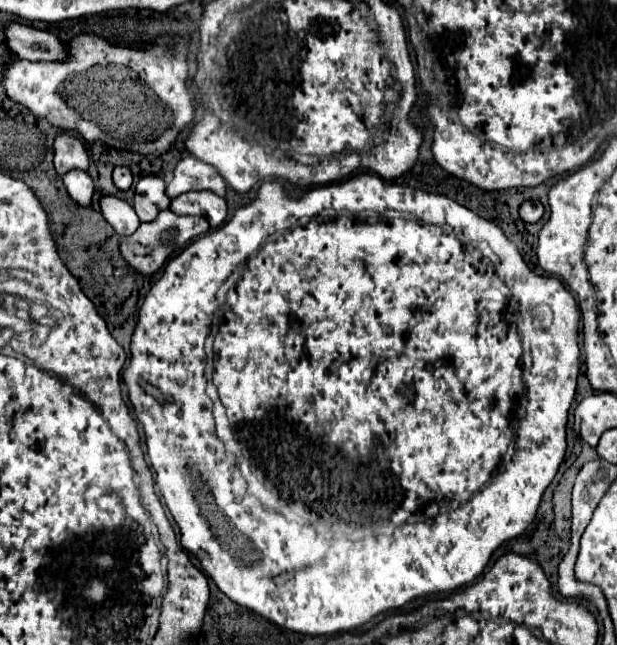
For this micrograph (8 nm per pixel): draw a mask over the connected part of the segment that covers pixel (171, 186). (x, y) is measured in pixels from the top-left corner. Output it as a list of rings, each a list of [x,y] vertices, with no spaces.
[[[184,157],[174,169],[174,179],[166,185],[166,195],[174,199],[182,193],[200,191],[200,189],[210,189],[216,195],[224,197],[226,183],[212,165],[196,157]]]

